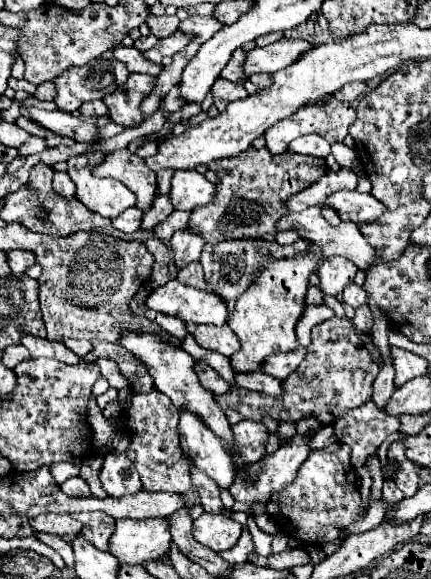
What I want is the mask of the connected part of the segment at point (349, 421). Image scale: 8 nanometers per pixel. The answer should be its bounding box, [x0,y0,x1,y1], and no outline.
[334,399,400,469]

